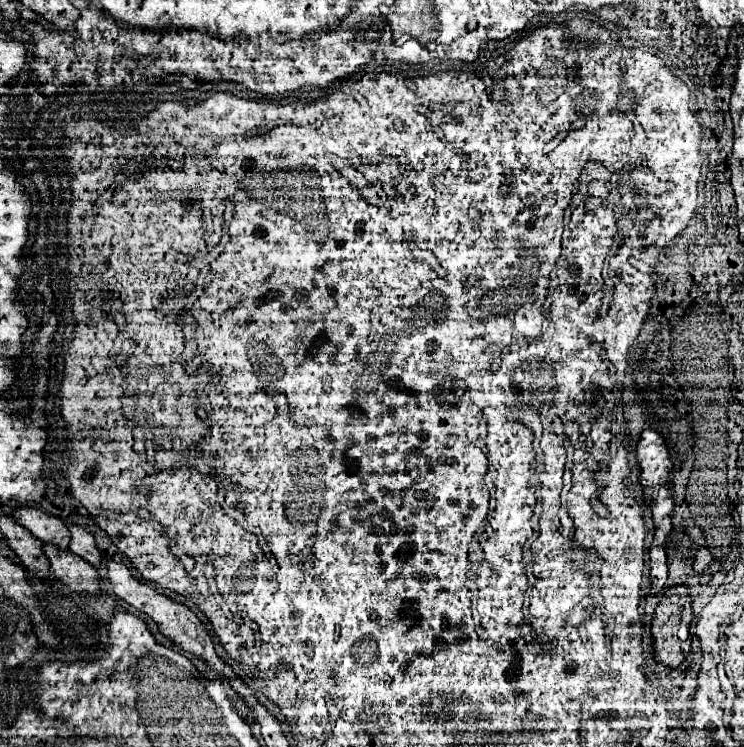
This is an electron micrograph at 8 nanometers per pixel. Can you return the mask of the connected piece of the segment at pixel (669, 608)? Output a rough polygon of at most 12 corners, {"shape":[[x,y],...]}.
{"shape":[[664,593],[650,631],[654,659],[676,669],[690,651],[690,593]]}

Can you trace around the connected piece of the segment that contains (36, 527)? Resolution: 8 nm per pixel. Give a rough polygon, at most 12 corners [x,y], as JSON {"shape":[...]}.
{"shape":[[22,507],[14,519],[42,543],[68,551],[70,531],[58,517]]}

